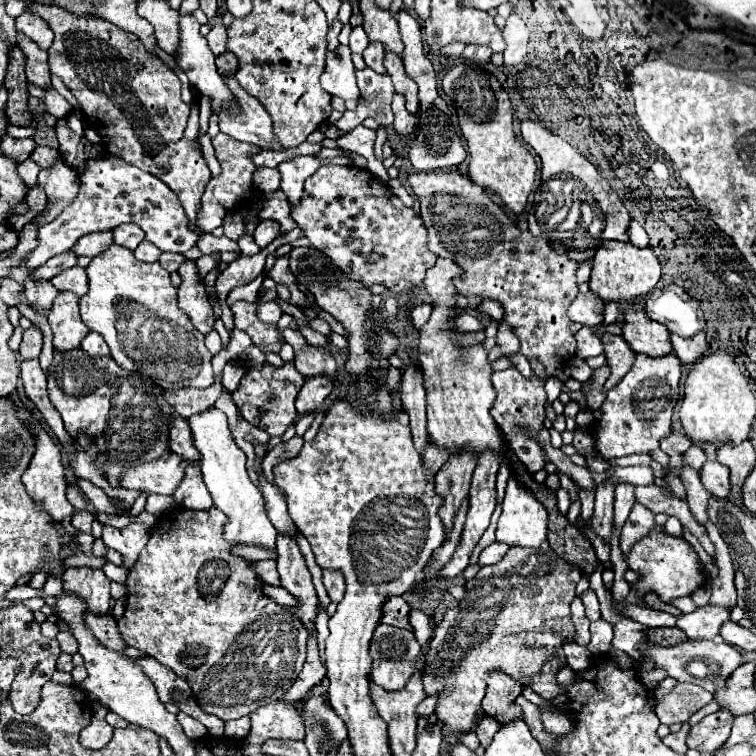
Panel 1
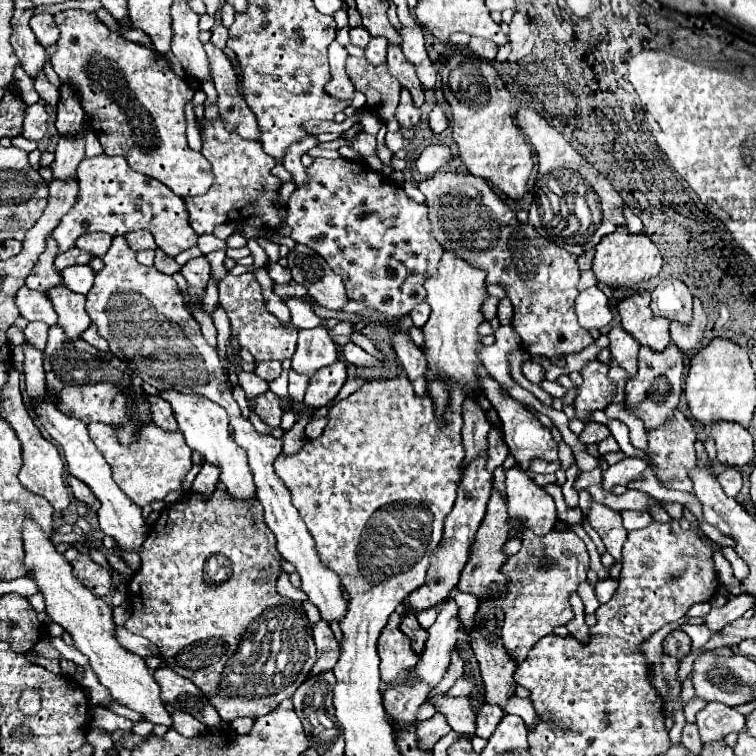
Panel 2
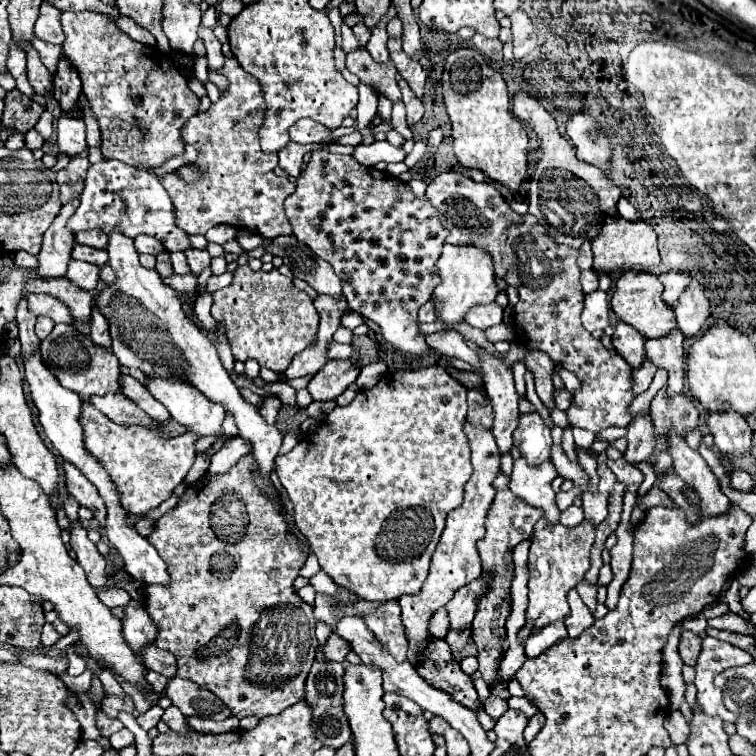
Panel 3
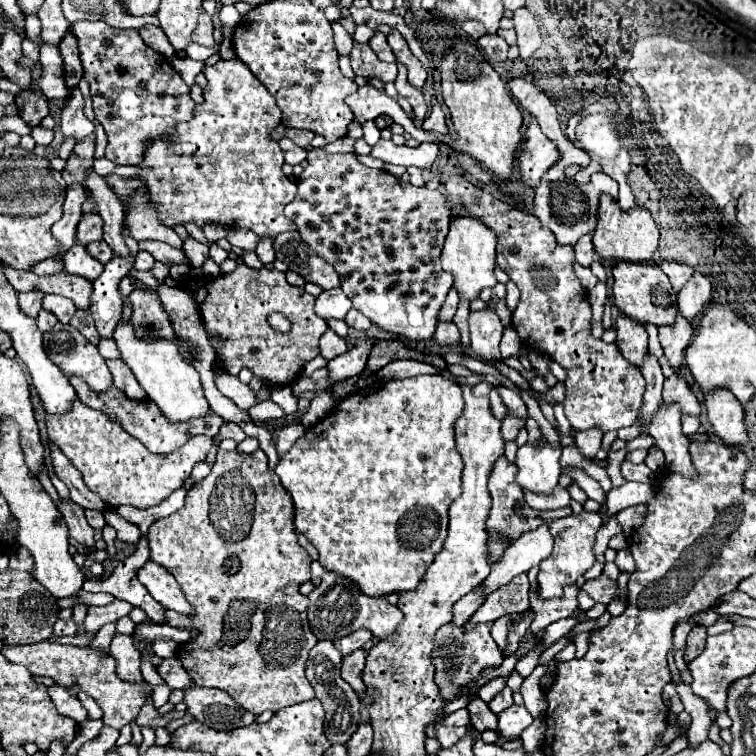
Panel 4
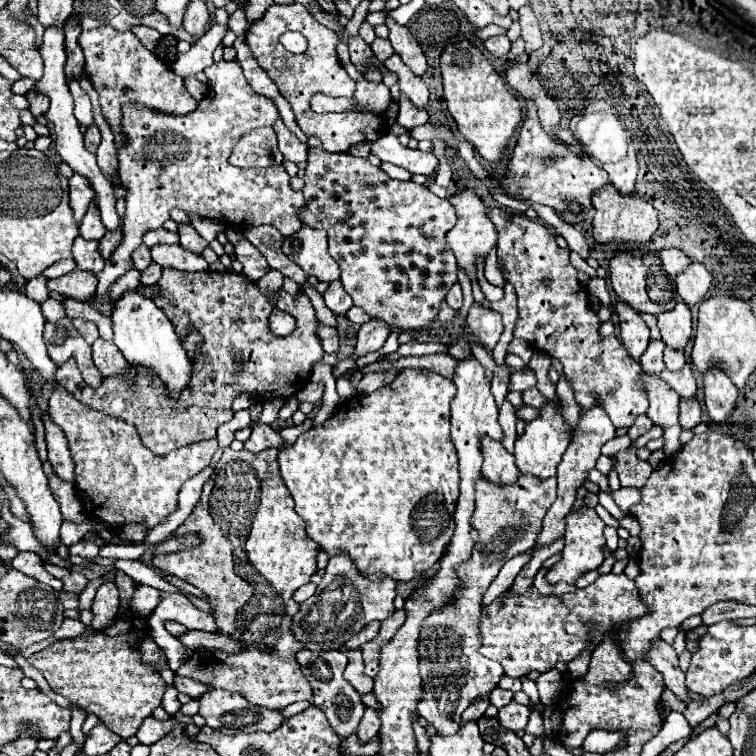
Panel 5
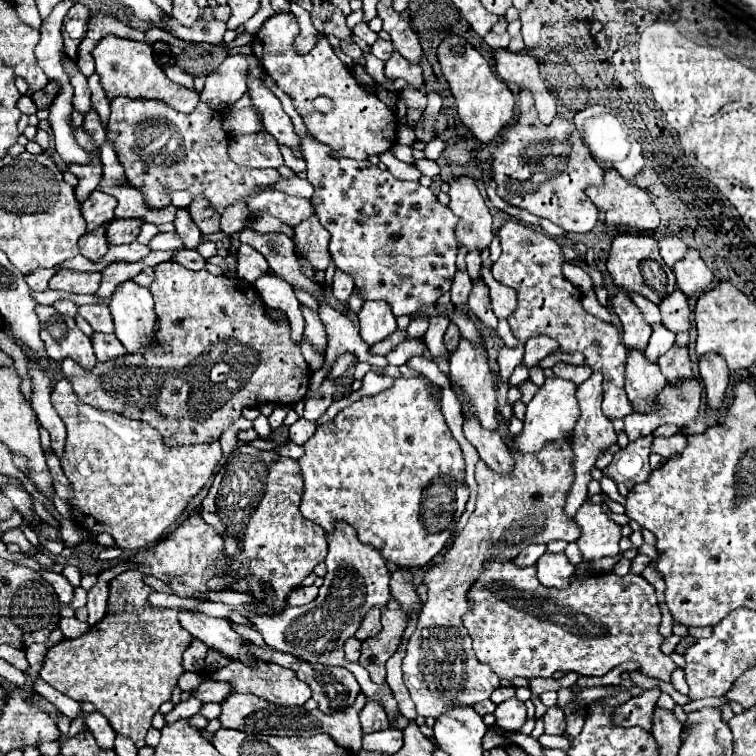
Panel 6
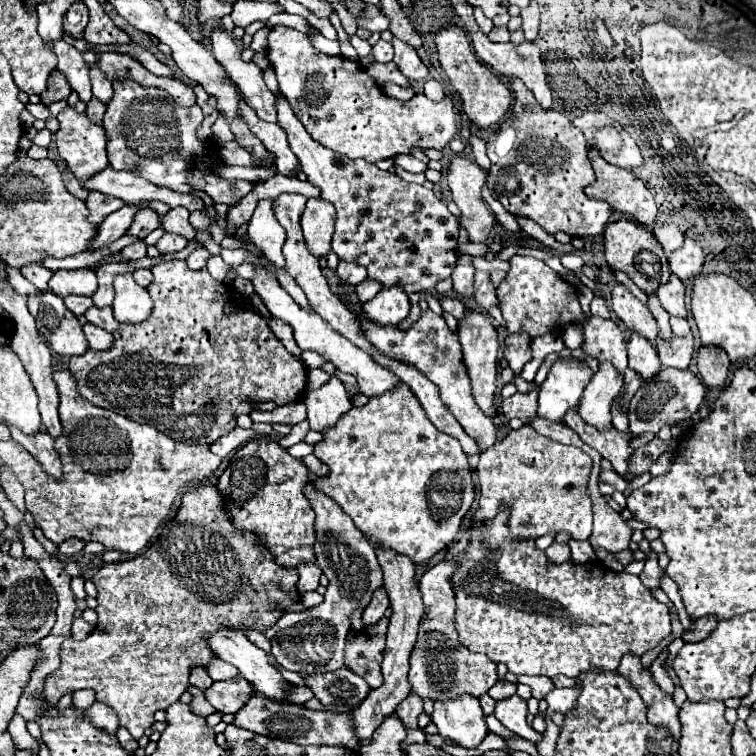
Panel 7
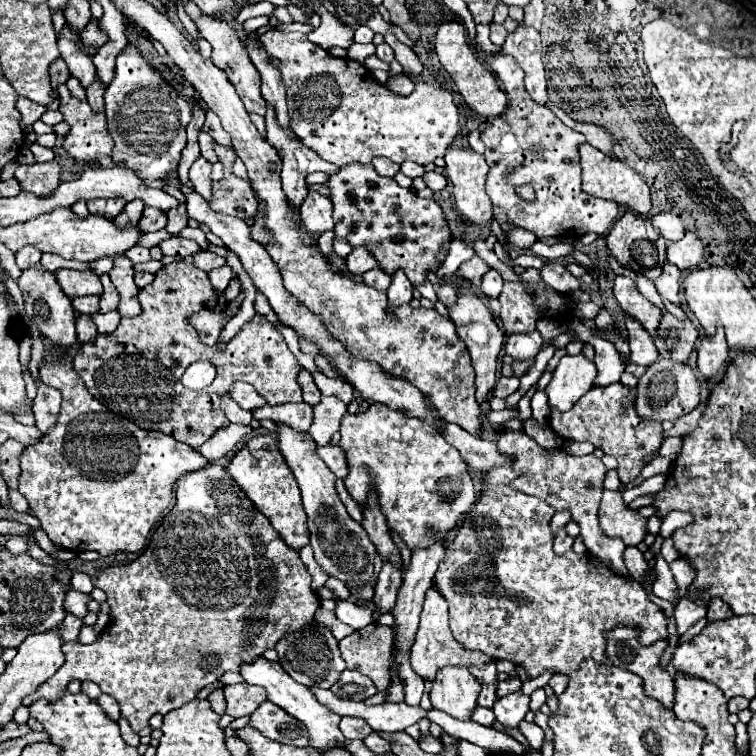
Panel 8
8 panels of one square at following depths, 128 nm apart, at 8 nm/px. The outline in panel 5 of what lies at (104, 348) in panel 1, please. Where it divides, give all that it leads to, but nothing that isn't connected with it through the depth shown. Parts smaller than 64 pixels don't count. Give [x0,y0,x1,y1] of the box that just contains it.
[92,60,306,316]

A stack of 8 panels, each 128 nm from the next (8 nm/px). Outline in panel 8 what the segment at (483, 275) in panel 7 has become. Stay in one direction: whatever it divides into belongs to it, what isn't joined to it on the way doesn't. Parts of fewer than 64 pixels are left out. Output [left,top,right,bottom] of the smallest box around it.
[482,270,504,298]

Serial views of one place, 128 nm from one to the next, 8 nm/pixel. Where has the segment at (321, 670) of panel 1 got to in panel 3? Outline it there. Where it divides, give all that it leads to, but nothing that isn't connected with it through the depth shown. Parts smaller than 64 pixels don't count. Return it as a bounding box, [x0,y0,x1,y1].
[324,632,350,662]

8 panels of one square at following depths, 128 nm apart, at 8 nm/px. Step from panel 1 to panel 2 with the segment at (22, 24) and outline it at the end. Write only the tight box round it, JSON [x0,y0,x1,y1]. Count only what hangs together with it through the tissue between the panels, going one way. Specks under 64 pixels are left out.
[30,12,60,46]

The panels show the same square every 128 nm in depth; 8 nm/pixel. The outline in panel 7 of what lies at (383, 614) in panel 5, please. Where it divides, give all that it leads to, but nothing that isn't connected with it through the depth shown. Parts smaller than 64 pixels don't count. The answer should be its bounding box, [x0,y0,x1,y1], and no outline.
[264,482,382,676]

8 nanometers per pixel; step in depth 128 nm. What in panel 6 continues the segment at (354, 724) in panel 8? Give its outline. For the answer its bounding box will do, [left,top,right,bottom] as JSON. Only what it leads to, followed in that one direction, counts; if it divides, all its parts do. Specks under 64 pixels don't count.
[360,568,422,734]

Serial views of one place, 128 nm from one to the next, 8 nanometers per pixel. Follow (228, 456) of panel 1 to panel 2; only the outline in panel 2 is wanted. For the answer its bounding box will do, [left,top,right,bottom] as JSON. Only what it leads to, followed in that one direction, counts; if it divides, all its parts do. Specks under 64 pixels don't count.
[160,390,254,502]

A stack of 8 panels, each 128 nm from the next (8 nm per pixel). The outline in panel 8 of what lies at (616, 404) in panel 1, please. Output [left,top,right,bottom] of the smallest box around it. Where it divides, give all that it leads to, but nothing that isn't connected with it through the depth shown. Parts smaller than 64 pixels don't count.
[654,262,682,304]

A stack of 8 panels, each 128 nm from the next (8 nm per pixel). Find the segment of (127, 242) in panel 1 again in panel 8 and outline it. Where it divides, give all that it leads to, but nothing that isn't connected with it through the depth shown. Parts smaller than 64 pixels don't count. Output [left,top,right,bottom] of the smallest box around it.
[194,250,226,272]

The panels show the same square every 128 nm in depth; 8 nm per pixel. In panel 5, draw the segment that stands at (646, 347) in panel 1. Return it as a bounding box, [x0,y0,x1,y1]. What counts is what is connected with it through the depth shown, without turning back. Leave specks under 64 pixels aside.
[610,252,674,314]

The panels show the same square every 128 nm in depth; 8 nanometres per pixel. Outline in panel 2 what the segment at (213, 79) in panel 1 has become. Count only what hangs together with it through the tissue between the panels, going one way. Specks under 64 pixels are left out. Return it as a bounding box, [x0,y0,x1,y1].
[170,2,210,80]

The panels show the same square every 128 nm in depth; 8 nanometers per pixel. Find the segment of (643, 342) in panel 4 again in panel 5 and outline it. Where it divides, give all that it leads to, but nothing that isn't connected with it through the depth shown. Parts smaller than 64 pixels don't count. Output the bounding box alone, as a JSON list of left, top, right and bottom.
[616,300,650,360]

